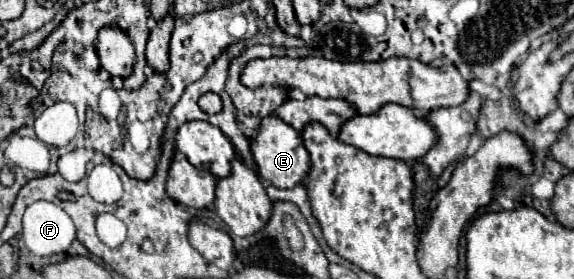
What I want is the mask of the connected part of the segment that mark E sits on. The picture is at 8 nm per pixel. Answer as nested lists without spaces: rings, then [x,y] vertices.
[[[276,115],[264,117],[264,121],[260,123],[260,129],[258,129],[256,137],[252,137],[250,145],[252,145],[252,157],[258,165],[260,177],[270,181],[274,187],[278,187],[278,189],[294,187],[296,183],[304,181],[304,177],[308,175],[310,157],[308,157],[306,147],[300,141],[298,131],[292,129],[290,125],[286,125],[284,121],[280,121]]]

